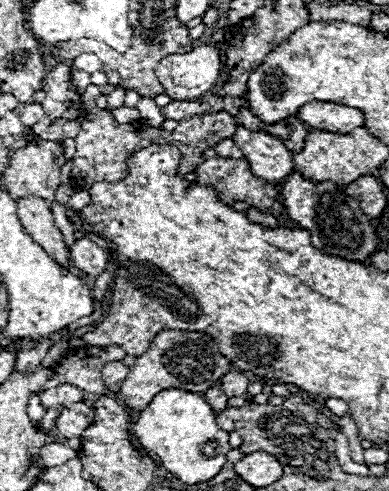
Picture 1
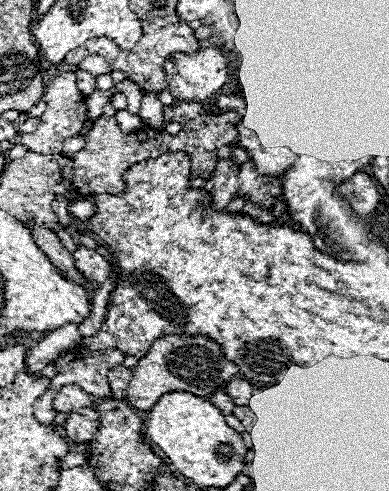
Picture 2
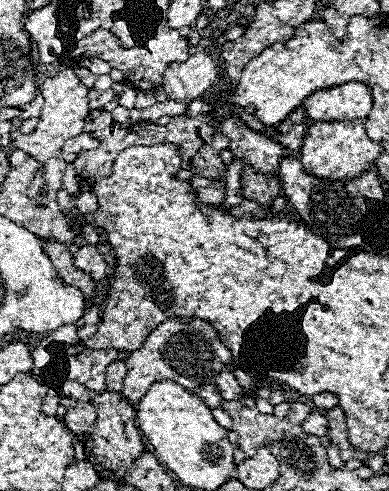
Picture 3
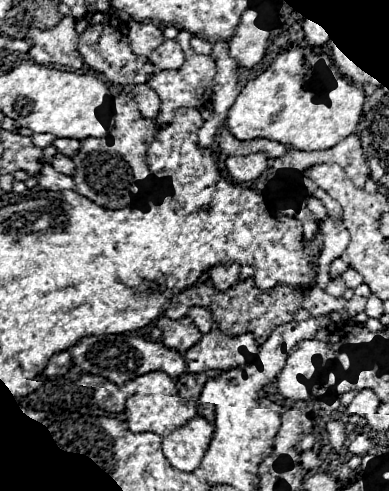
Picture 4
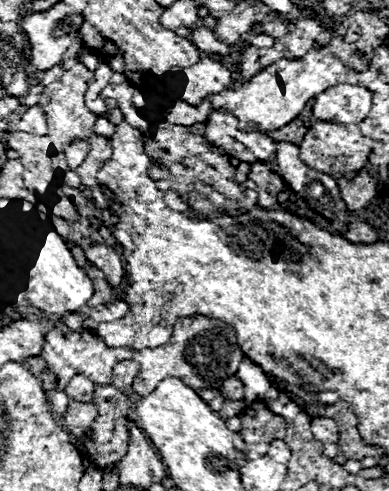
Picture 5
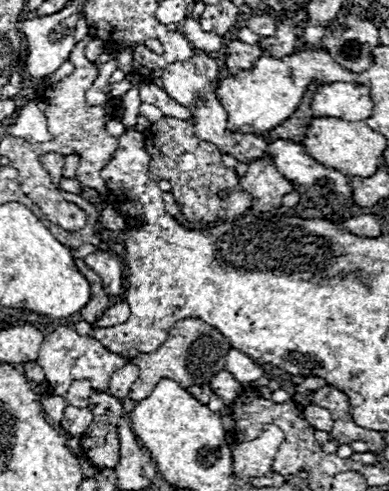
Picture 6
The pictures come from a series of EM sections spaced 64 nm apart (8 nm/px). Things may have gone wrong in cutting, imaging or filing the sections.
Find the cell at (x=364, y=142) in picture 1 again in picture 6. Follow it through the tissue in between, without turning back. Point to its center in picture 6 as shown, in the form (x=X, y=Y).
(x=354, y=148)

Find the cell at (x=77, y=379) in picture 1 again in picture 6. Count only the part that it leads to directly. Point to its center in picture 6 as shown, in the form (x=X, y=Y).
(x=66, y=358)

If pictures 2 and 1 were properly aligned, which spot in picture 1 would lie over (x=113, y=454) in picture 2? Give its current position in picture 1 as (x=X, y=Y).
(x=105, y=450)

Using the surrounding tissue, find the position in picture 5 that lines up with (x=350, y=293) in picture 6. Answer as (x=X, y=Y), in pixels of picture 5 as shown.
(x=358, y=297)

